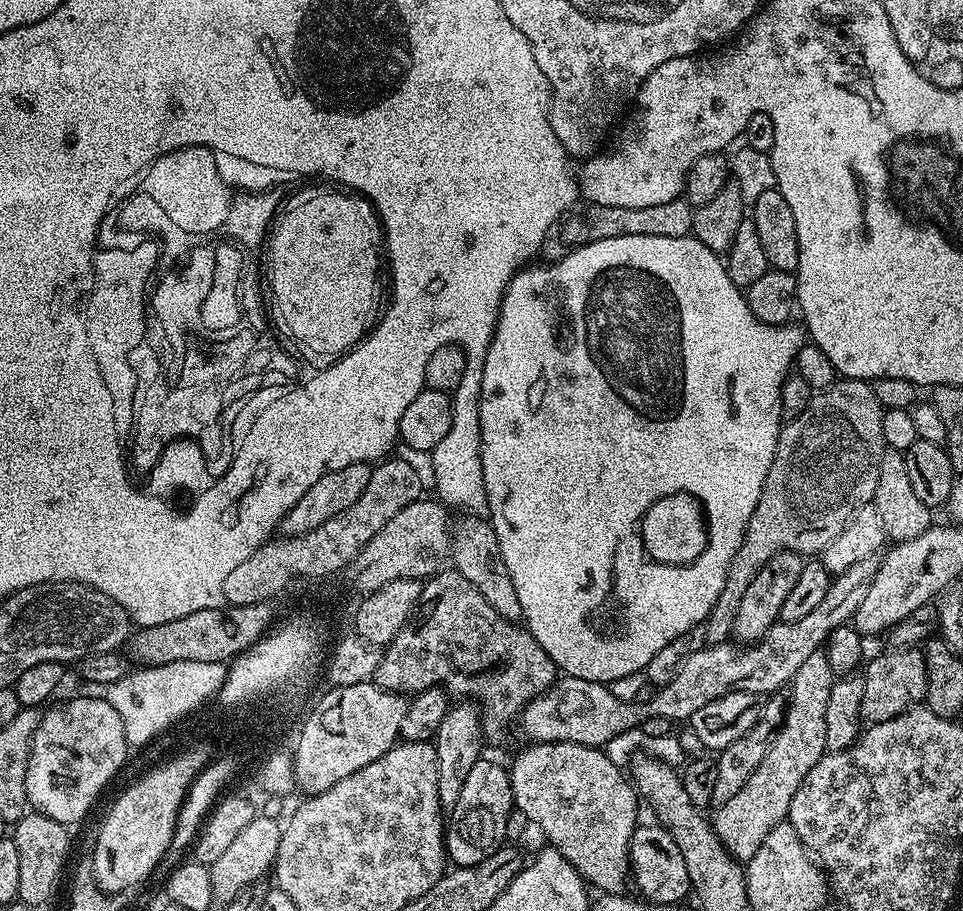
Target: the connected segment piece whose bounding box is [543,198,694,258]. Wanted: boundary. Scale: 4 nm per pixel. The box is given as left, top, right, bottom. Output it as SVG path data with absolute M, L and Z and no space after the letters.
M671 200L661 202L659 206L638 206L637 208L623 208L622 206L598 206L588 204L584 208L577 207L569 210L560 217L544 239L543 251L549 252L549 257L559 258L567 256L576 248L602 238L611 236L653 236L654 238L682 238L692 231L692 213L694 211L687 200Z

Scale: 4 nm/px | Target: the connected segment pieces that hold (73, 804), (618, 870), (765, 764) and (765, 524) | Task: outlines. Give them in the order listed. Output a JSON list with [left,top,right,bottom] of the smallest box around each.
[[26,696,130,826],[510,743,638,894],[710,650,833,862],[702,378,886,645]]

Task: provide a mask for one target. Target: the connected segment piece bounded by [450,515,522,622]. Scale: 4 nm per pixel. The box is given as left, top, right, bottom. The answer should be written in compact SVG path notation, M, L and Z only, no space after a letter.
M465 515L457 524L455 521L450 532L450 564L476 587L478 594L482 594L498 614L502 614L502 618L513 622L521 619L522 606L514 590L514 578L510 578L510 570L506 570L506 558L502 558L500 543L487 519Z

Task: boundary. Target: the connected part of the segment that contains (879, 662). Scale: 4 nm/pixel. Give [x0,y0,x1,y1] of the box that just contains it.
[860,647,928,726]

